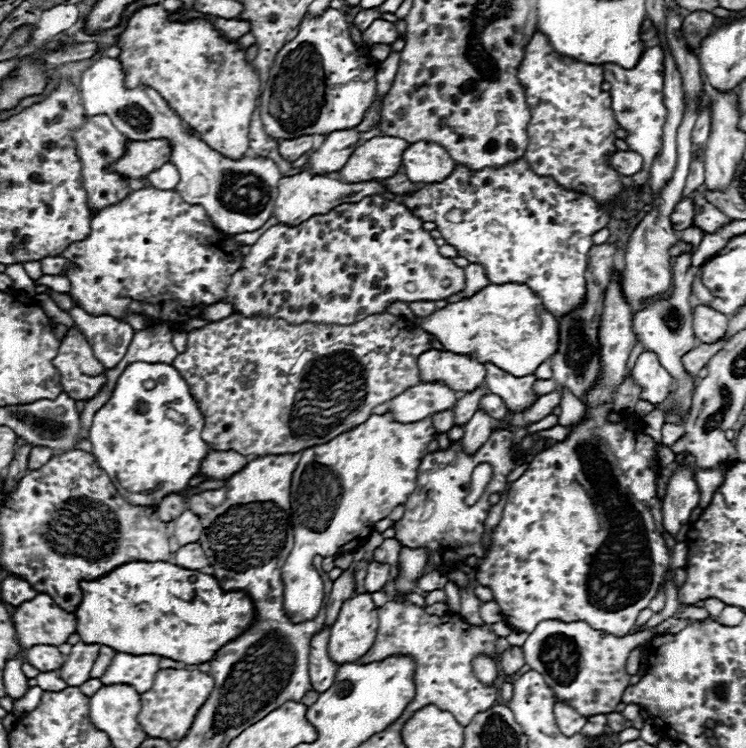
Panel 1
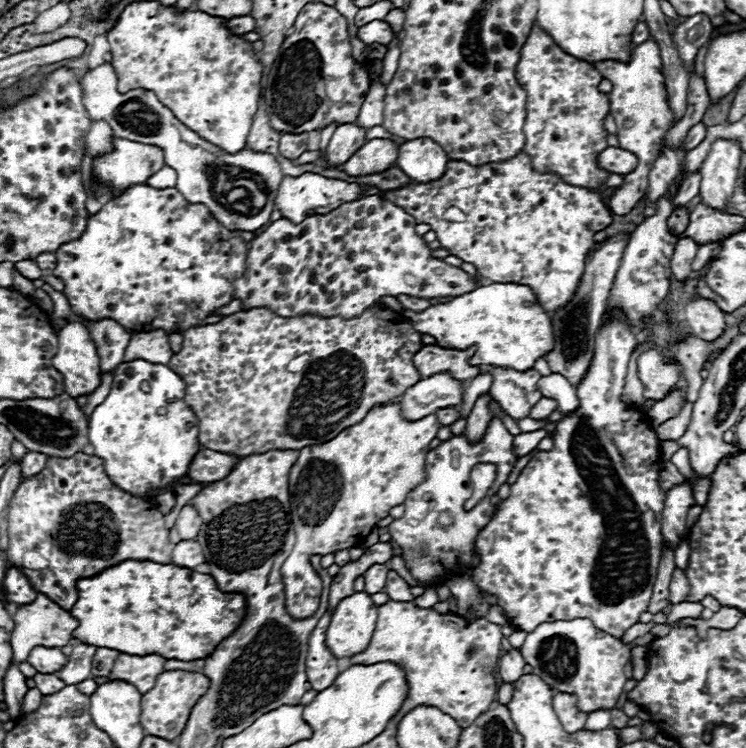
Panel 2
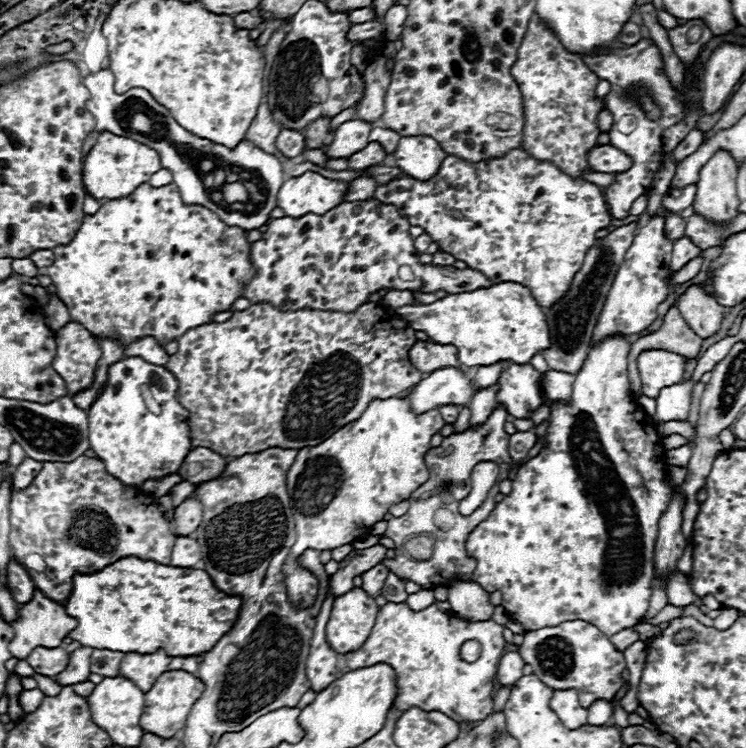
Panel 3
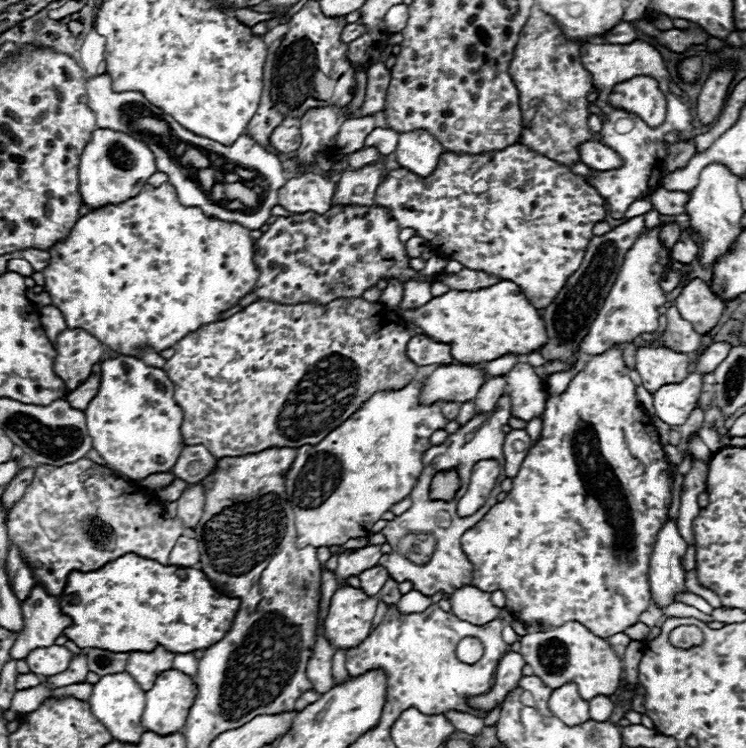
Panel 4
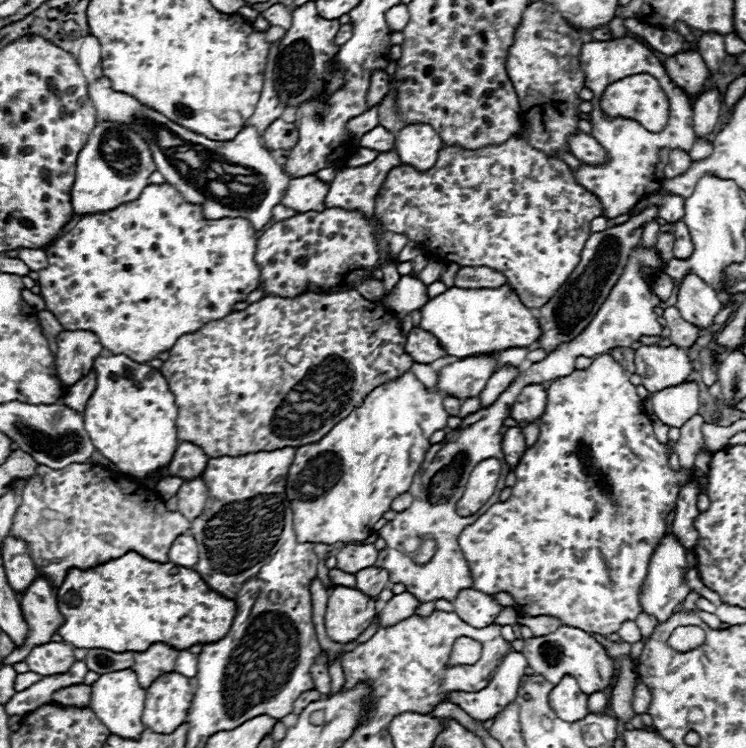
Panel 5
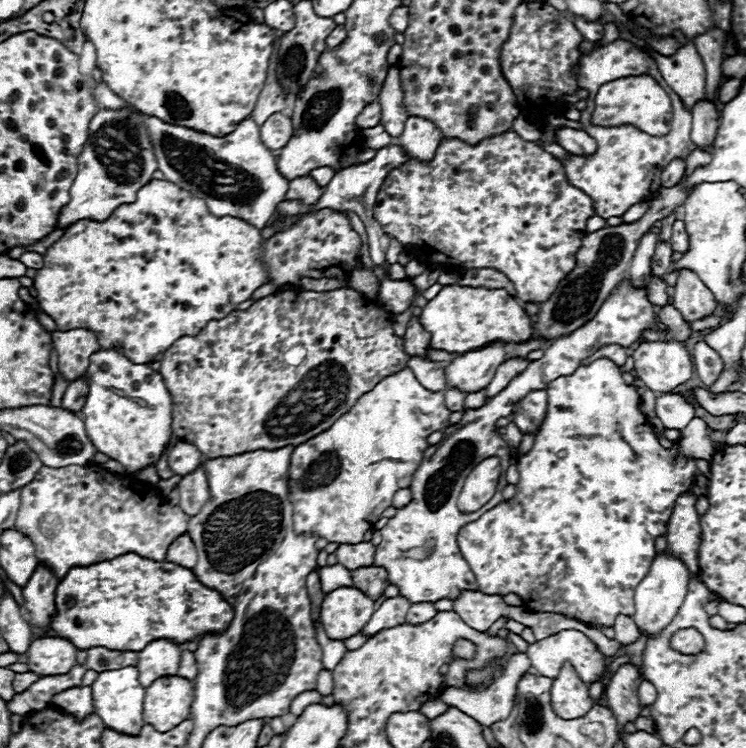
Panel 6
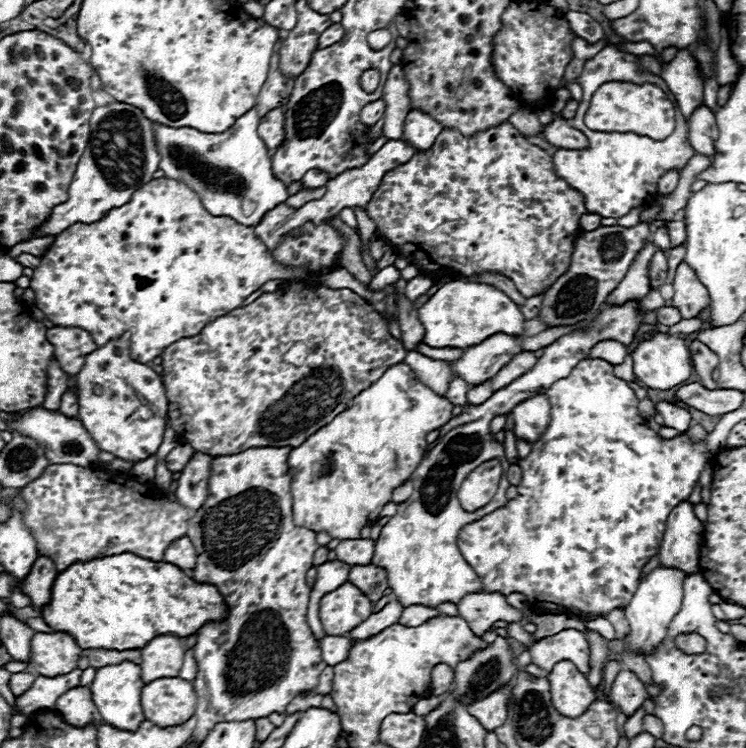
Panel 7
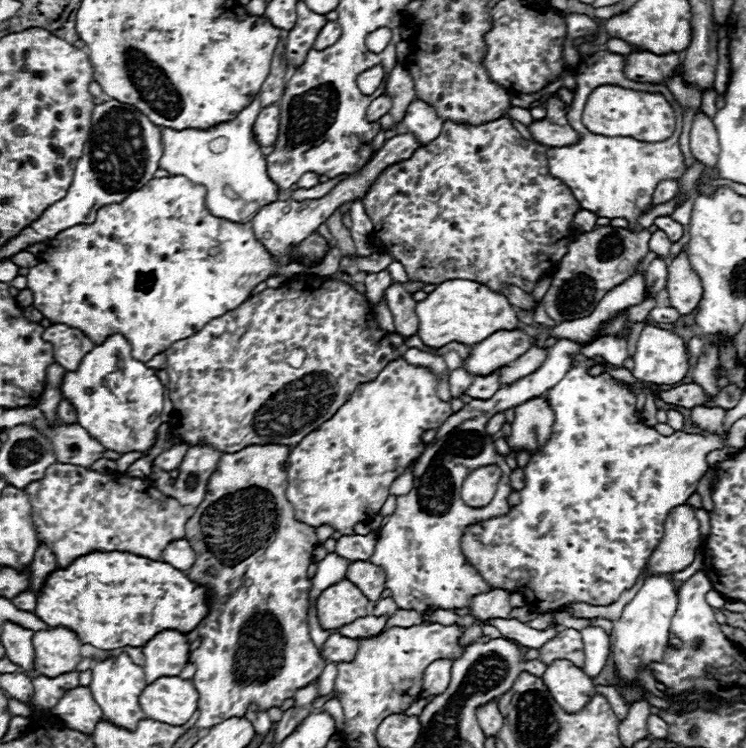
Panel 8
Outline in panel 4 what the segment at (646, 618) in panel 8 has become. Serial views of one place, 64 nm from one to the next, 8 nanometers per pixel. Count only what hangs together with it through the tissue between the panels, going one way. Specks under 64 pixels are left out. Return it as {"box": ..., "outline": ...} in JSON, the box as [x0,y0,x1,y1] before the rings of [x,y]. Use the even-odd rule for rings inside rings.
{"box":[650,520,688,608],"outline":[[[666,520],[658,532],[652,556],[650,556],[650,592],[652,602],[666,608],[674,602],[674,594],[686,590],[682,558],[688,544],[678,534],[676,520]]]}

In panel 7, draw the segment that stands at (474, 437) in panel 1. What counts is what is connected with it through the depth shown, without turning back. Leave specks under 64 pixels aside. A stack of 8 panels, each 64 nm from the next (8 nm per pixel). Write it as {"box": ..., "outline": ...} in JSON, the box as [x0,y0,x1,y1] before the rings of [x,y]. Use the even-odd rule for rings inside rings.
{"box":[492,352,536,390],"outline":[[[520,352],[516,354],[504,368],[500,368],[500,372],[492,378],[492,390],[500,390],[504,386],[508,386],[512,380],[516,380],[518,376],[522,376],[524,372],[528,372],[528,368],[532,368],[532,364],[536,364],[536,356],[534,352]]]}

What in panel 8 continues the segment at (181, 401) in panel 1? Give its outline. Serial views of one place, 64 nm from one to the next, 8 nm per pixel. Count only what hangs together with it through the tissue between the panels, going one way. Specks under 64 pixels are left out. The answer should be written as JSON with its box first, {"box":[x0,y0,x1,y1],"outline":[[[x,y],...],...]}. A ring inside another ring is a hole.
{"box":[62,334,164,454],"outline":[[[122,334],[110,336],[104,344],[88,352],[76,372],[66,372],[62,396],[76,406],[78,424],[106,450],[118,454],[134,450],[146,452],[156,444],[162,424],[160,410],[164,406],[164,386],[152,368],[130,356],[128,340]]]}

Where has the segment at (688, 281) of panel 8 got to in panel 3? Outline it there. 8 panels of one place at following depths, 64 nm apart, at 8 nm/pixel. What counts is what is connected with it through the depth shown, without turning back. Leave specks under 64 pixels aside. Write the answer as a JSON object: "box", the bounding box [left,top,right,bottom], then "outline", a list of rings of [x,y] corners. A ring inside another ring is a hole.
{"box":[678,286,724,338],"outline":[[[690,286],[680,296],[678,310],[700,338],[714,336],[724,320],[724,306],[720,306],[714,296],[704,294],[700,286]]]}

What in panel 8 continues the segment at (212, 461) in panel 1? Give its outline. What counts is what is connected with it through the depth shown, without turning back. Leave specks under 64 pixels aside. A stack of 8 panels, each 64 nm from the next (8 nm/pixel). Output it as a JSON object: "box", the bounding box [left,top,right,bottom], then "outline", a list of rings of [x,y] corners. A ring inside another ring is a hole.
{"box":[154,444,188,470],"outline":[[[178,444],[166,452],[162,452],[156,460],[154,460],[154,470],[178,470],[178,466],[182,464],[184,456],[188,452],[188,444]]]}

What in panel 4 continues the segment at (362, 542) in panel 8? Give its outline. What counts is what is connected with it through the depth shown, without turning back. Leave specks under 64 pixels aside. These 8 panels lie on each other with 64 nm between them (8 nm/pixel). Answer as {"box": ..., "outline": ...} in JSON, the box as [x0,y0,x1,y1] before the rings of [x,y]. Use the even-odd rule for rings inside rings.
{"box":[334,546,382,582],"outline":[[[366,546],[366,548],[358,548],[358,550],[348,550],[338,556],[338,568],[336,568],[334,576],[338,582],[348,580],[350,576],[358,576],[360,572],[376,566],[380,556],[382,556],[380,546]]]}

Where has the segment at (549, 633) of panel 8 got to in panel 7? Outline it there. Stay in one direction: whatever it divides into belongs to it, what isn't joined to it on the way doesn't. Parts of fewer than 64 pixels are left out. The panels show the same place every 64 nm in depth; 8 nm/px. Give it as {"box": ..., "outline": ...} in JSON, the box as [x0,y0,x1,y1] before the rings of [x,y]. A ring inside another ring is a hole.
{"box":[506,622,534,646],"outline":[[[512,622],[506,630],[508,630],[508,636],[514,638],[514,640],[518,640],[518,642],[522,642],[522,644],[526,644],[526,646],[532,646],[532,644],[534,644],[534,638],[528,636],[520,624],[514,624],[514,622]]]}

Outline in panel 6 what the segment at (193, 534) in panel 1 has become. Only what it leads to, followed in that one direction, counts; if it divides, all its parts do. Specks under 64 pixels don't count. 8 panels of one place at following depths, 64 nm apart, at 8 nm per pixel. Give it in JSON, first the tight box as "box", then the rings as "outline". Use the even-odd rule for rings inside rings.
{"box":[178,468,208,516],"outline":[[[196,468],[192,474],[182,476],[180,484],[178,484],[178,492],[180,492],[180,502],[178,506],[188,514],[188,516],[196,516],[200,512],[200,508],[208,502],[208,480],[206,480],[206,472],[204,468]]]}

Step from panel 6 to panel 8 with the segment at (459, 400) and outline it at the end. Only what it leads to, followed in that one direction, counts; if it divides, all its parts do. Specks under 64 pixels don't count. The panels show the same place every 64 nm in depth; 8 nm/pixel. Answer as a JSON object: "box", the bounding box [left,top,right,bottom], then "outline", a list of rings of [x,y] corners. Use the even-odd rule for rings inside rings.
{"box":[448,368,472,398],"outline":[[[458,368],[458,370],[450,372],[448,384],[450,384],[450,394],[452,394],[452,398],[464,398],[468,386],[472,384],[472,378],[470,378],[462,368]]]}

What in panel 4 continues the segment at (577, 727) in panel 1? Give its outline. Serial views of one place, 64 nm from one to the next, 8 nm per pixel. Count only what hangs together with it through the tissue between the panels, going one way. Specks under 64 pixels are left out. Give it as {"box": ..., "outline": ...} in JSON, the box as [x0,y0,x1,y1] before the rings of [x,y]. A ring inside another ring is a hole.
{"box":[548,684,588,726],"outline":[[[564,684],[564,688],[552,690],[548,706],[566,726],[576,726],[588,720],[588,702],[580,700],[576,684]]]}

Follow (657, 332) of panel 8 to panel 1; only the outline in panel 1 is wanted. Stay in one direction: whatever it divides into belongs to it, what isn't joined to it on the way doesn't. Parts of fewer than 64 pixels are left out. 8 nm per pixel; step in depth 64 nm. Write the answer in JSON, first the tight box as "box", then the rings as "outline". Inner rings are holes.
{"box":[632,352,672,404],"outline":[[[642,352],[638,356],[632,378],[642,390],[640,400],[646,400],[650,404],[660,404],[670,394],[672,376],[668,374],[666,368],[660,366],[658,356],[654,352]]]}

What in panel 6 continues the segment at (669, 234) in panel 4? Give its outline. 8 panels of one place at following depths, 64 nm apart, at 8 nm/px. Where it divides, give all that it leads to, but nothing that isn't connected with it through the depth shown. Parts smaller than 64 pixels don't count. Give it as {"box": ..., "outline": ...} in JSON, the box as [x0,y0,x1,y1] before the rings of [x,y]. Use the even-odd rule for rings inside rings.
{"box":[652,242,672,276],"outline":[[[658,242],[656,254],[652,258],[652,276],[666,276],[672,264],[672,244],[670,242]]]}

